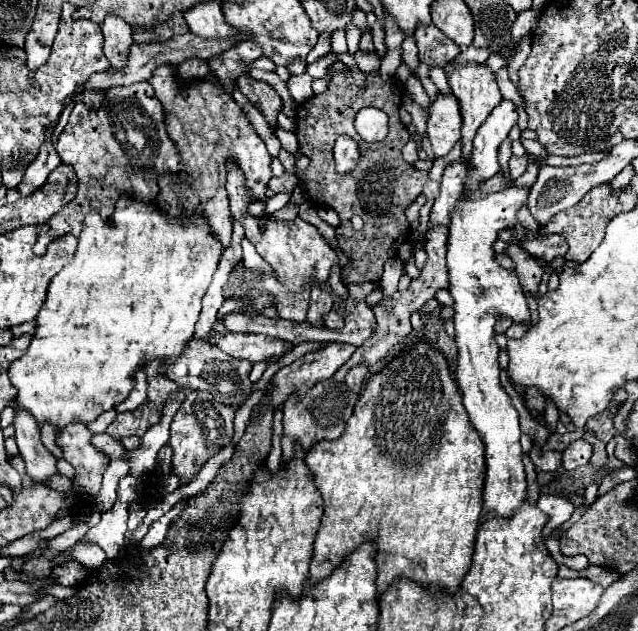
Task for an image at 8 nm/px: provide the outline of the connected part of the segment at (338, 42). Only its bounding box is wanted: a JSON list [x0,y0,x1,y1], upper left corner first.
[331,30,348,54]

